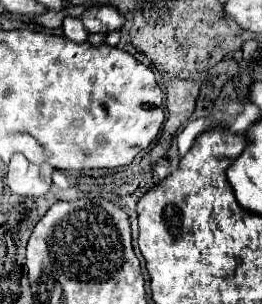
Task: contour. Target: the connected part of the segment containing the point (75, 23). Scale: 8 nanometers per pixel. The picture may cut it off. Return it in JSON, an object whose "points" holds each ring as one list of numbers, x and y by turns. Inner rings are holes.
{"points":[[69,16,65,18,62,30,66,37,76,43,83,43,88,37,88,32,84,30,84,25,80,24,80,19,74,19]]}

